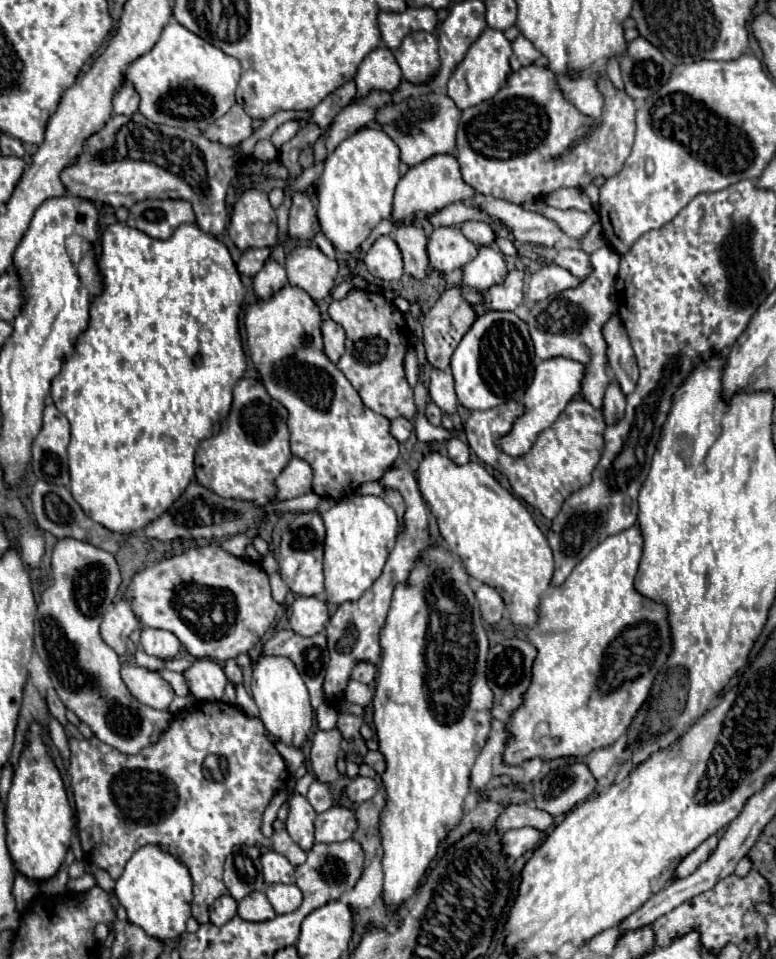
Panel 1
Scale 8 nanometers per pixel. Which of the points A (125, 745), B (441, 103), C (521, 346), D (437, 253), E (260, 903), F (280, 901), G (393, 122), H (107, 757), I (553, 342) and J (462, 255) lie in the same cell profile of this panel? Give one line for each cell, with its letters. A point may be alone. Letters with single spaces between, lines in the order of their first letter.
A
B G
C
D J
E
F
H
I

